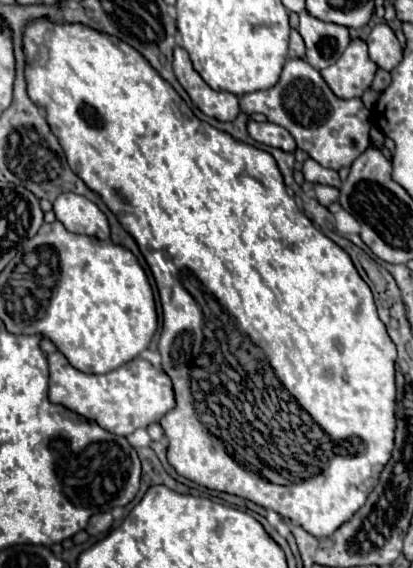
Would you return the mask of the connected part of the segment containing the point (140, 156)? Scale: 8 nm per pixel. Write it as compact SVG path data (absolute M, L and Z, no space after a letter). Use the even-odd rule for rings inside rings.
M41 18L27 24L23 48L27 54L25 76L31 100L37 106L45 108L47 122L53 134L59 138L73 172L77 172L77 176L81 176L81 180L103 198L121 226L135 238L143 258L153 272L157 286L161 288L163 332L159 338L159 354L163 358L163 370L173 382L177 400L175 408L161 418L161 426L169 440L169 464L183 478L193 480L209 490L221 490L247 498L267 510L281 514L283 518L289 518L291 522L297 522L317 538L331 536L365 504L369 492L377 484L383 466L391 458L395 428L395 344L391 342L385 324L379 320L373 294L355 270L349 254L333 240L329 240L319 228L315 228L313 222L301 212L295 200L287 194L283 176L271 154L255 146L237 142L229 134L215 130L211 124L199 120L175 92L175 88L165 82L151 68L151 64L129 44L121 42L115 36L91 30L83 24L57 26ZM327 372L331 372L333 376L327 378ZM297 408L301 408L309 416L309 420L287 416L293 410L293 414L297 414Z

